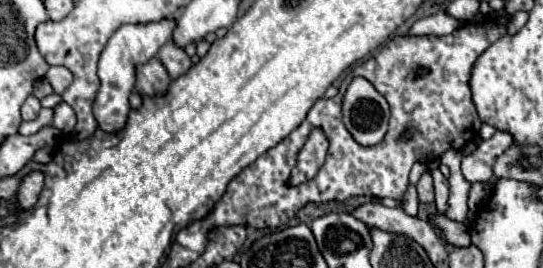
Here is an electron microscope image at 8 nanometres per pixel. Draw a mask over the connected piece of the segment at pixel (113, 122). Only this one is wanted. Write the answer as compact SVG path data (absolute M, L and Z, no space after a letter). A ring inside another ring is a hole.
M174 18L154 22L154 24L126 24L122 26L106 44L106 48L100 54L98 62L98 78L100 78L100 88L96 92L96 100L92 106L94 118L98 122L98 128L104 132L118 132L118 128L126 126L128 114L130 114L130 102L128 96L134 90L136 82L136 66L146 64L152 60L158 52L160 46L164 46L170 40L170 34L174 30Z

